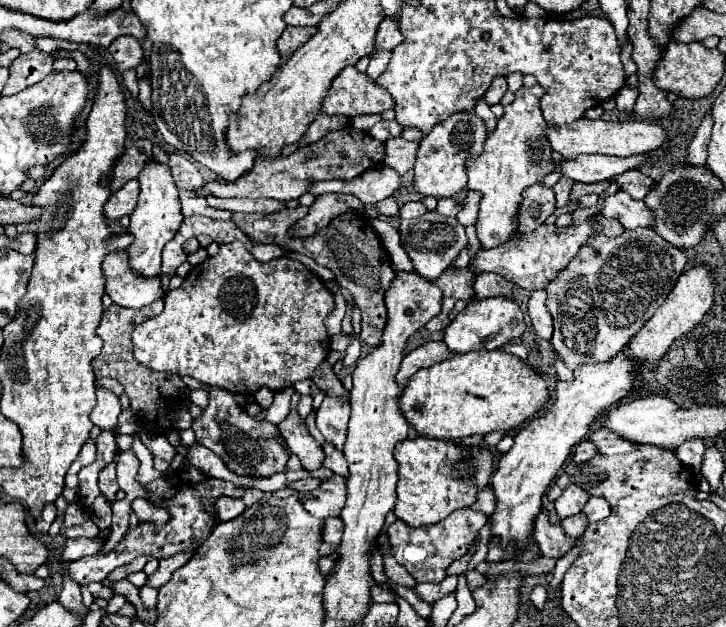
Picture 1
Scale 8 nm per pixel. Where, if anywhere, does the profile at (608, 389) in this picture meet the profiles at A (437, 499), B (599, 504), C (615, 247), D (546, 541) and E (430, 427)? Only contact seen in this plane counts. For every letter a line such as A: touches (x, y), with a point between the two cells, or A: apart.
A: touches (492, 475)
B: apart
C: touches (598, 362)
D: touches (534, 519)
E: touches (539, 410)

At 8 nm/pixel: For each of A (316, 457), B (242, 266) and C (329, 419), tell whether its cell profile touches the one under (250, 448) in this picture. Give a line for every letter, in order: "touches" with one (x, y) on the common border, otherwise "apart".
A: touches (281, 434)
B: touches (222, 389)
C: apart

